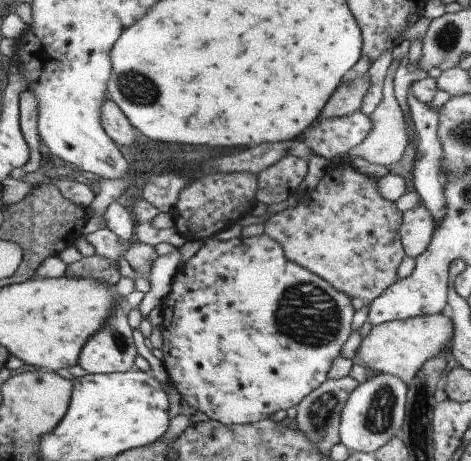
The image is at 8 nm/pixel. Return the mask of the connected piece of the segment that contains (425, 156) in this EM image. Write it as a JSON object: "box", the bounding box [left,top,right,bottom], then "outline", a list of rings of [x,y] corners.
{"box":[406,86,444,222],"outline":[[[410,86],[406,90],[406,102],[410,109],[410,118],[414,122],[414,128],[416,130],[416,136],[418,136],[418,146],[416,152],[418,152],[418,160],[416,160],[416,166],[412,170],[412,184],[414,190],[416,190],[417,199],[422,201],[424,208],[428,210],[430,216],[435,222],[440,222],[444,218],[444,194],[442,194],[442,188],[444,188],[444,177],[440,176],[440,164],[442,158],[442,149],[440,148],[439,140],[437,137],[437,122],[438,122],[438,108],[439,106],[427,106],[426,103],[422,103],[414,98],[414,94],[410,92]]]}

